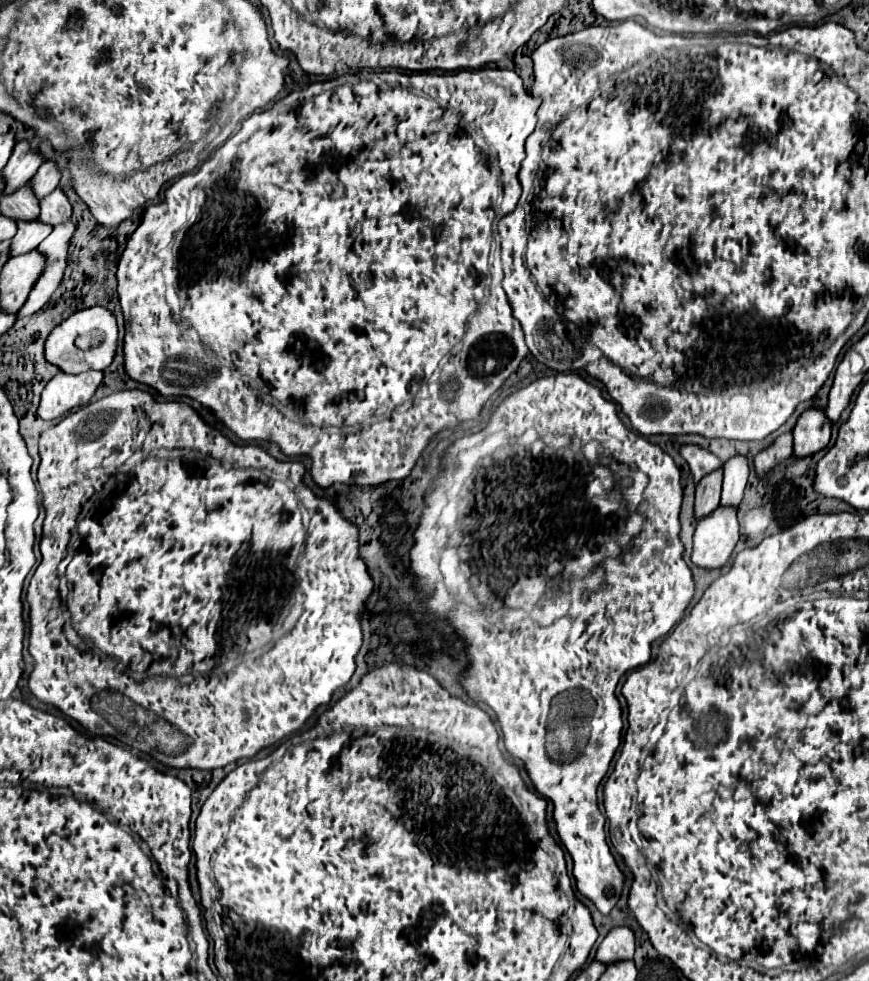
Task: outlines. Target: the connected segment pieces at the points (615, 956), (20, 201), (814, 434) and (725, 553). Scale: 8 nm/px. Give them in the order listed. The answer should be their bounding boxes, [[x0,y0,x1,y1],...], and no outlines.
[[595,927,635,965],[1,183,39,221],[793,409,831,457],[691,507,739,569]]

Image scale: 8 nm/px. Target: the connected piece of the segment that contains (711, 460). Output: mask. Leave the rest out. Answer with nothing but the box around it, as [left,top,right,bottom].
[681,445,723,485]

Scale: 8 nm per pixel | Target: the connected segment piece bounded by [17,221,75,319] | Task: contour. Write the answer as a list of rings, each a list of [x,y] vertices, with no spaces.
[[[67,221],[63,225],[57,225],[51,231],[51,235],[37,245],[37,251],[45,253],[45,267],[43,267],[43,273],[39,275],[39,279],[35,281],[25,305],[17,311],[17,319],[37,313],[59,287],[61,277],[65,273],[67,249],[69,249],[69,239],[71,239],[73,231],[75,231],[75,225],[71,221]]]

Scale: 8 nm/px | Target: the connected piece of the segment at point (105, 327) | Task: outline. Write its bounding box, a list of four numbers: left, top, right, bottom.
[45,307,117,375]

